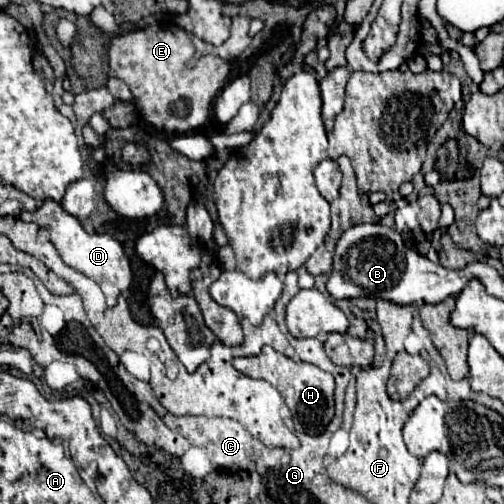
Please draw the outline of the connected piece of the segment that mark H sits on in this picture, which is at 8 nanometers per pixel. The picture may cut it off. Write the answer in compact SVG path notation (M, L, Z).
M270 345L262 347L260 355L254 357L236 357L232 363L240 373L252 377L252 379L264 379L272 383L280 395L284 397L288 409L294 417L296 431L304 431L310 435L318 435L326 429L330 419L334 417L334 377L328 371L318 369L316 365L304 363L304 361L292 361L290 357L278 353Z

